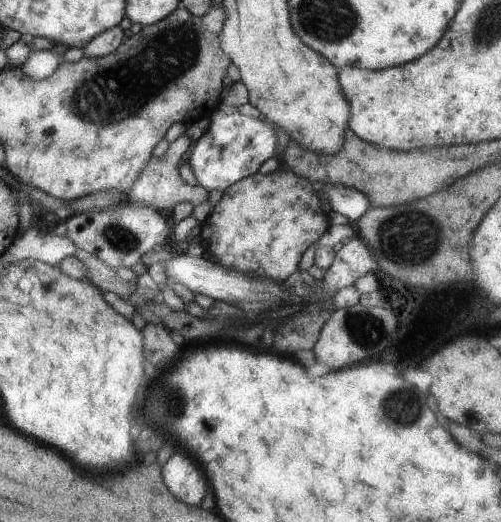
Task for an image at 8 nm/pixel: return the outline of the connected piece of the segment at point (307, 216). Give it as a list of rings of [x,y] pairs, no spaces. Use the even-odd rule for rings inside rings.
[[[281,169],[281,171],[275,170],[272,174],[262,174],[261,172],[257,172],[252,176],[246,177],[245,179],[234,183],[231,187],[228,187],[223,192],[219,203],[214,206],[212,212],[207,216],[204,223],[200,224],[201,230],[198,237],[201,241],[201,246],[205,249],[206,256],[212,258],[215,262],[225,264],[231,269],[236,269],[242,272],[251,272],[256,276],[267,276],[272,280],[277,280],[278,282],[283,283],[287,277],[293,275],[295,271],[299,270],[299,264],[305,250],[309,247],[309,245],[315,243],[321,235],[325,233],[325,230],[328,227],[329,222],[327,221],[327,213],[321,208],[321,198],[318,196],[318,193],[313,190],[313,182],[307,178],[298,176],[292,171],[285,171],[285,169]]]

